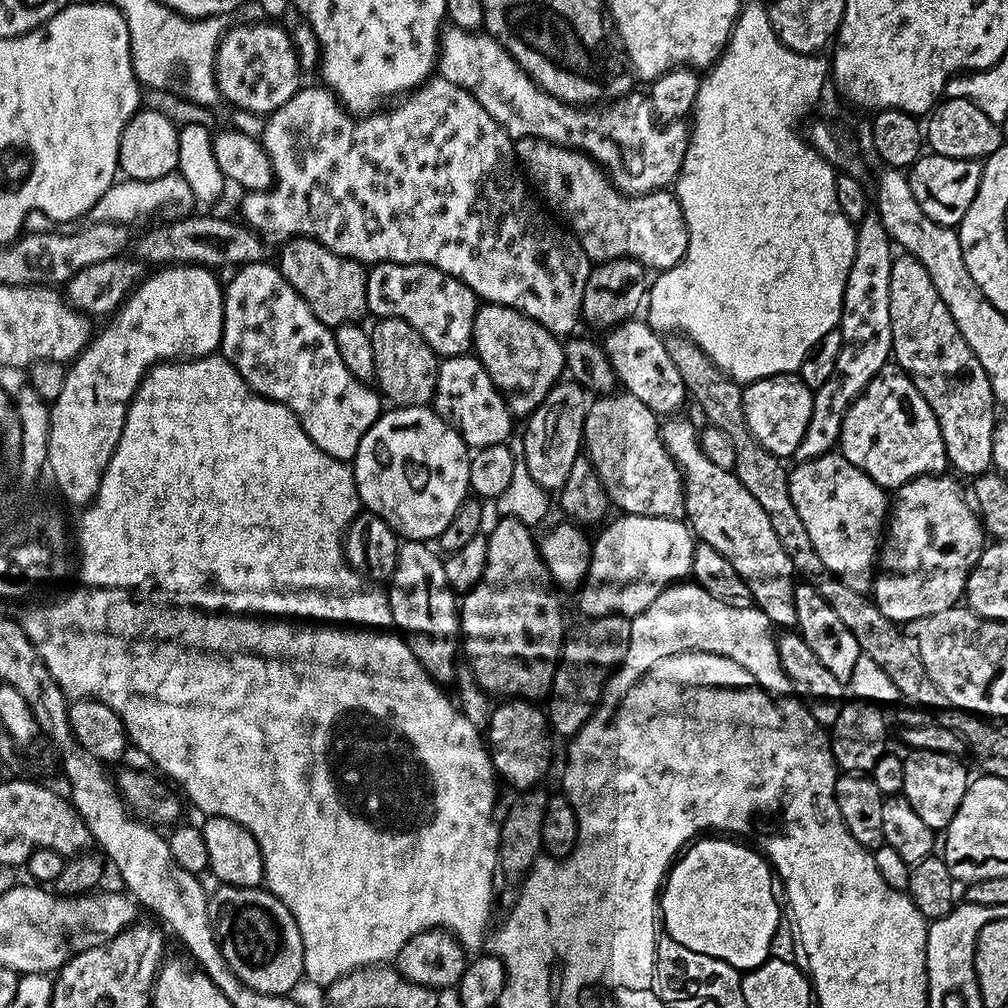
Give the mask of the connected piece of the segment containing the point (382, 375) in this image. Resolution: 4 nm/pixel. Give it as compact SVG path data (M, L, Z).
M393 316L381 319L376 329L371 329L374 342L375 383L380 384L379 391L385 401L393 400L393 405L401 408L423 408L431 405L432 395L436 393L436 379L440 369L440 360L435 350L404 320Z

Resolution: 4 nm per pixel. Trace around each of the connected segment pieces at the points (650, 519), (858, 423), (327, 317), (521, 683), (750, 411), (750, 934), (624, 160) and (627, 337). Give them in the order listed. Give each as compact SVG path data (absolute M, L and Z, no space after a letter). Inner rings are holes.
M617 515L617 520L609 528L599 529L600 537L595 537L592 544L592 555L588 561L588 572L584 575L584 582L578 589L580 608L585 617L594 616L637 616L662 590L672 584L683 581L691 573L692 559L697 541L694 533L683 519L671 520L665 516L630 516Z
M889 362L874 374L872 381L845 412L842 418L838 451L858 470L862 470L885 490L895 490L906 482L916 480L920 476L934 476L943 473L949 467L946 446L943 444L938 419L919 393L915 382L895 363Z
M293 236L285 239L280 248L278 267L284 280L294 286L296 293L310 306L314 318L328 328L335 330L344 324L355 324L369 315L366 302L368 273L365 265L348 256L334 254L325 244L310 240L307 236Z
M505 516L497 521L492 532L487 533L486 570L480 581L469 592L463 593L458 608L462 656L468 659L465 660L467 668L489 697L536 702L547 697L552 688L556 663L564 648L564 616L560 613L559 598L548 589L548 567L540 556L537 537L532 537L533 529L514 517Z
M799 375L767 376L751 381L743 389L746 422L754 438L772 455L792 458L810 425L813 389L801 382Z
M700 844L696 852L688 852L688 860L672 872L672 884L668 884L668 896L664 896L664 916L668 916L668 928L672 928L672 936L676 936L680 944L688 944L688 948L696 948L696 952L712 952L712 956L728 960L728 988L736 984L736 976L732 976L732 972L756 972L756 976L764 972L763 980L784 976L788 984L800 984L800 976L796 976L788 964L780 964L784 956L768 956L768 940L772 940L772 928L776 928L776 900L772 900L768 868L764 868L752 852L736 848L736 844Z
M455 26L443 29L440 38L440 55L438 57L438 76L446 82L454 82L454 86L462 86L472 95L513 138L529 136L545 140L551 144L561 144L564 148L574 148L591 156L608 174L608 179L620 192L629 196L641 196L647 192L659 192L675 185L676 175L680 173L682 158L686 154L689 125L683 119L671 122L658 122L652 111L652 101L639 90L633 90L626 96L605 103L603 106L577 106L564 100L554 98L544 92L518 66L518 62L492 36L483 31L467 32Z
M644 318L623 320L621 324L609 327L606 335L608 337L602 340L602 347L610 358L610 366L614 366L619 387L634 394L638 402L650 406L657 417L668 418L679 413L676 411L683 406L684 400L689 399L689 391L673 359L666 354L664 336L649 326Z

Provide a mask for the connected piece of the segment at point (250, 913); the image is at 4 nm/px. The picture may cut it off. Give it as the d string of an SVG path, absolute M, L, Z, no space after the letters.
M229 884L217 887L217 892L213 891L208 898L208 908L214 914L214 927L216 930L216 944L222 950L222 958L226 958L226 962L230 966L230 970L234 970L234 974L238 974L238 978L242 978L242 982L246 986L250 986L254 990L258 990L264 996L286 996L289 995L299 980L304 976L304 947L302 946L302 934L298 930L298 922L290 914L290 910L275 894L269 892L267 887L259 888L239 888L238 886L230 886Z

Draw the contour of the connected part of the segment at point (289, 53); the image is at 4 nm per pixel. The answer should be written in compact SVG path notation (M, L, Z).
M269 22L243 23L233 23L220 40L216 85L225 101L244 112L277 112L302 84L302 69L289 29Z

